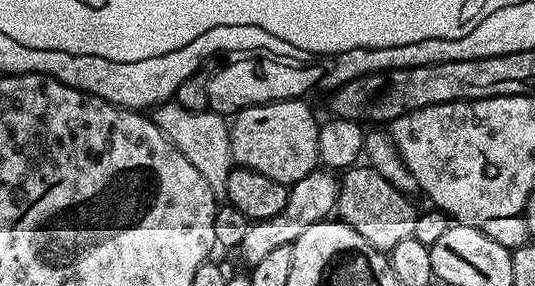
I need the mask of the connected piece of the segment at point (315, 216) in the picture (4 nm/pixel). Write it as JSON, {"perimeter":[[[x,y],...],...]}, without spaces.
{"perimeter":[[[316,168],[288,189],[285,208],[281,208],[277,216],[252,221],[245,232],[245,240],[241,240],[237,247],[237,254],[247,261],[248,267],[255,266],[268,252],[273,252],[276,248],[291,246],[297,236],[305,232],[305,228],[310,228],[318,222],[326,222],[332,217],[339,200],[339,182],[334,176],[336,175],[330,169]]]}

